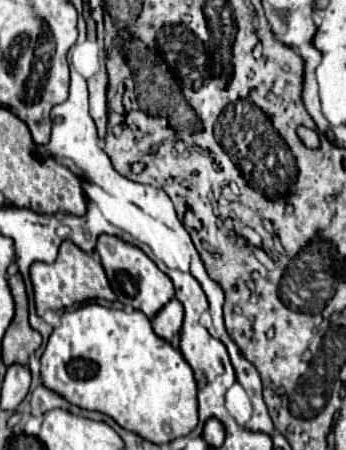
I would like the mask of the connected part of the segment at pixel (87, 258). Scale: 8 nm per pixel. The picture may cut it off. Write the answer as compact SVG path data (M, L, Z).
M62 242L58 258L52 264L46 262L34 262L30 266L30 278L34 286L34 302L36 302L36 312L38 316L44 316L48 308L52 310L62 310L62 308L72 308L76 304L94 300L94 298L104 298L114 302L116 294L112 292L106 272L100 264L100 260L92 254L82 252L76 244L72 242Z

